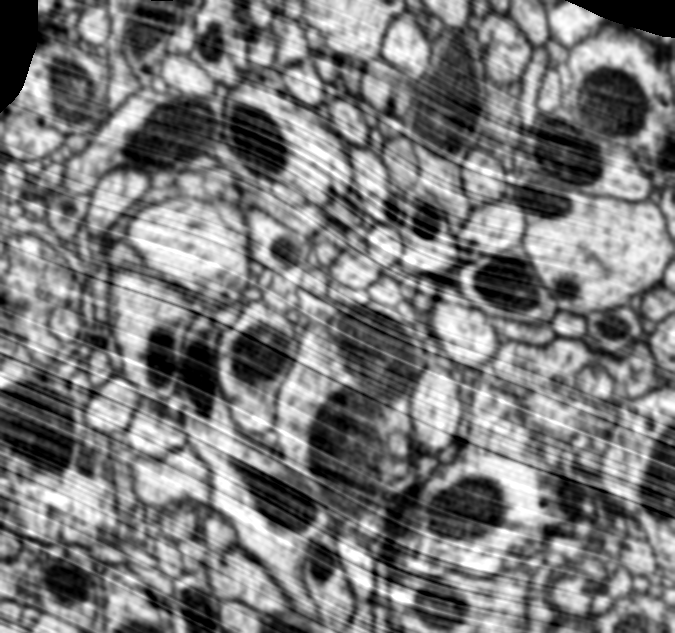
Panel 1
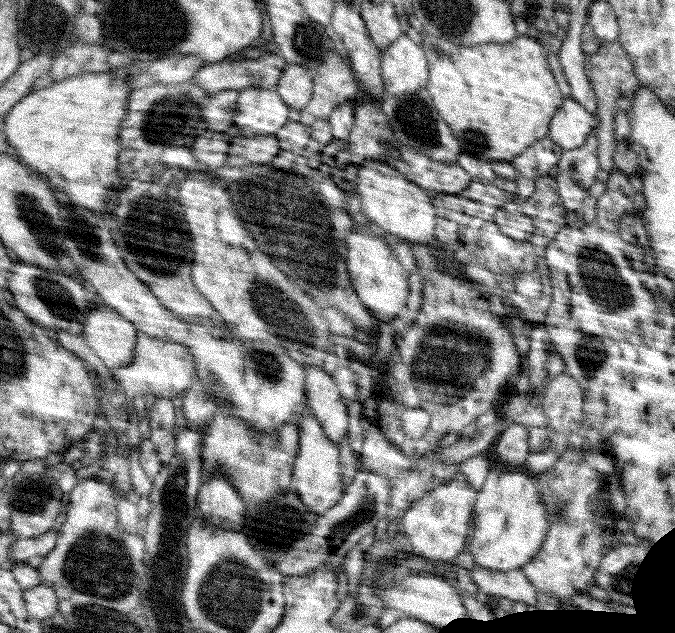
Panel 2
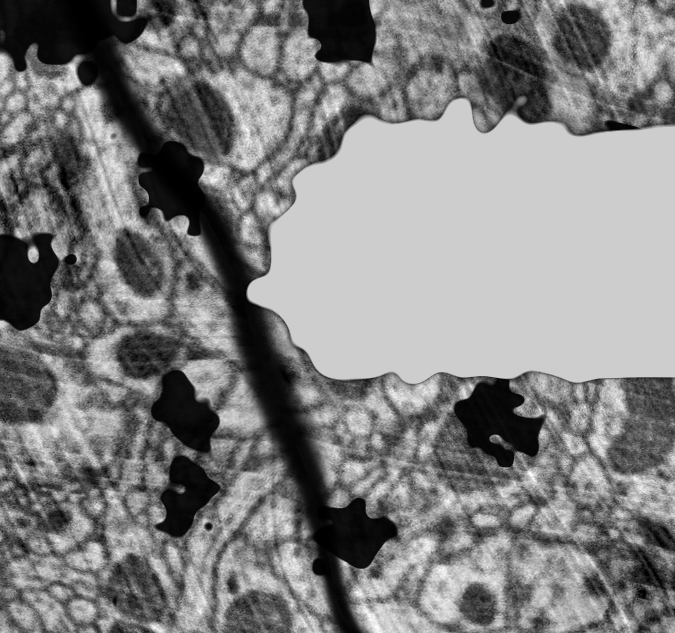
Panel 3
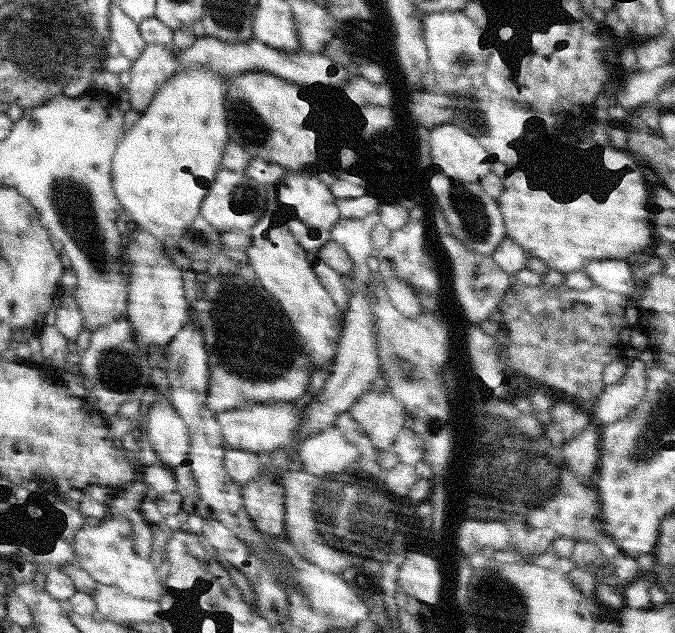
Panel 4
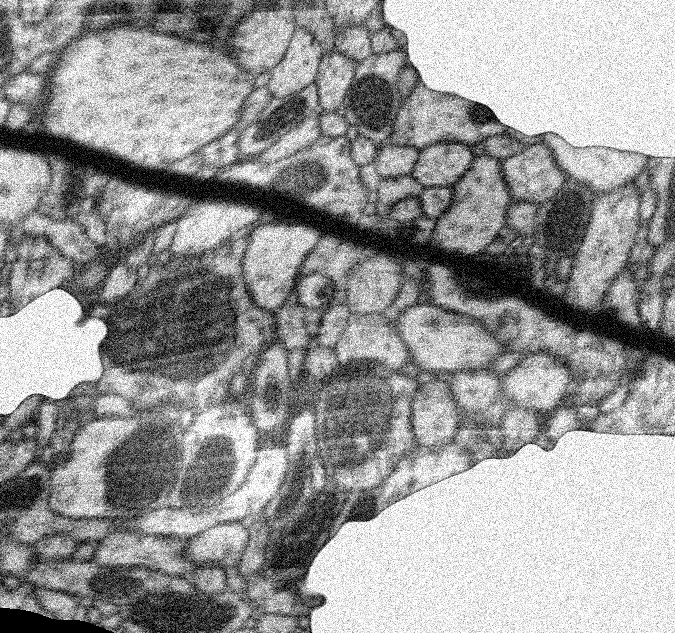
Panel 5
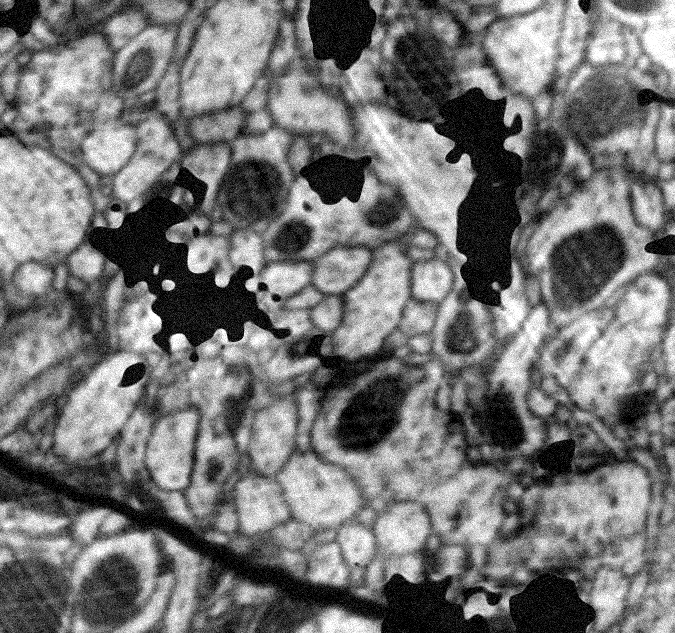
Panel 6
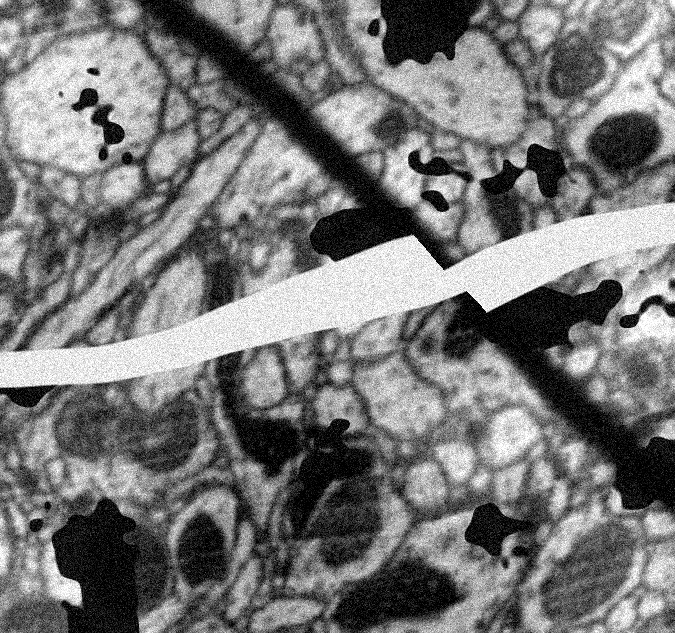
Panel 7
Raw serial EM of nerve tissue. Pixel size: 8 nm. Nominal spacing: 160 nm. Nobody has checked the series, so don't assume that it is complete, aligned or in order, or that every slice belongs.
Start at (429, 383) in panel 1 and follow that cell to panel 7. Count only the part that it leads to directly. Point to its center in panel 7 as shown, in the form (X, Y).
(263, 384)

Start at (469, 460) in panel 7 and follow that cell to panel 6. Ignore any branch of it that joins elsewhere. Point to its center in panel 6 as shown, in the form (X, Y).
(355, 543)

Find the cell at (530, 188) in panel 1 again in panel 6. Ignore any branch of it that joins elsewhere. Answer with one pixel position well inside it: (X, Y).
(24, 203)

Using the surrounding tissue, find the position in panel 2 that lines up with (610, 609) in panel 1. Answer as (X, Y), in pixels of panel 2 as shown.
(534, 466)

